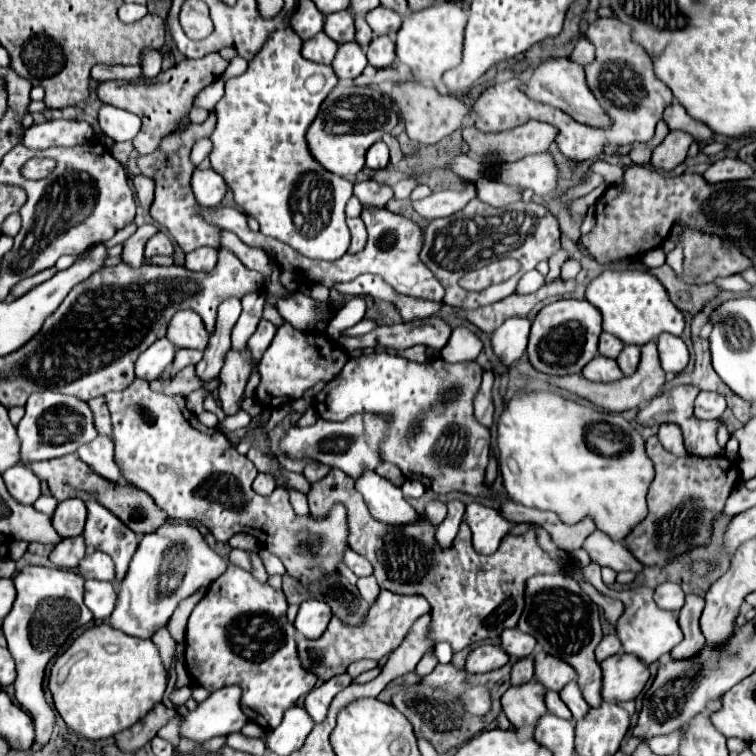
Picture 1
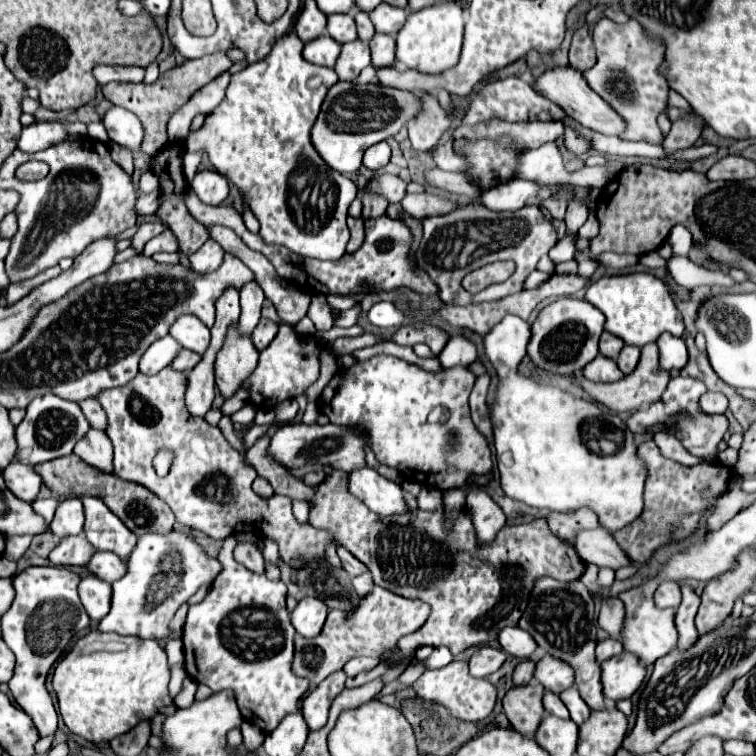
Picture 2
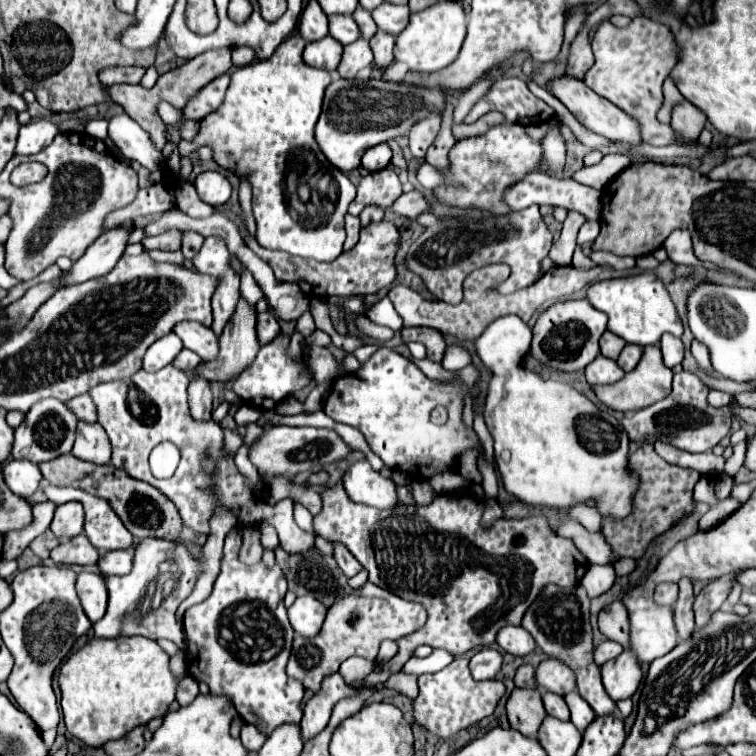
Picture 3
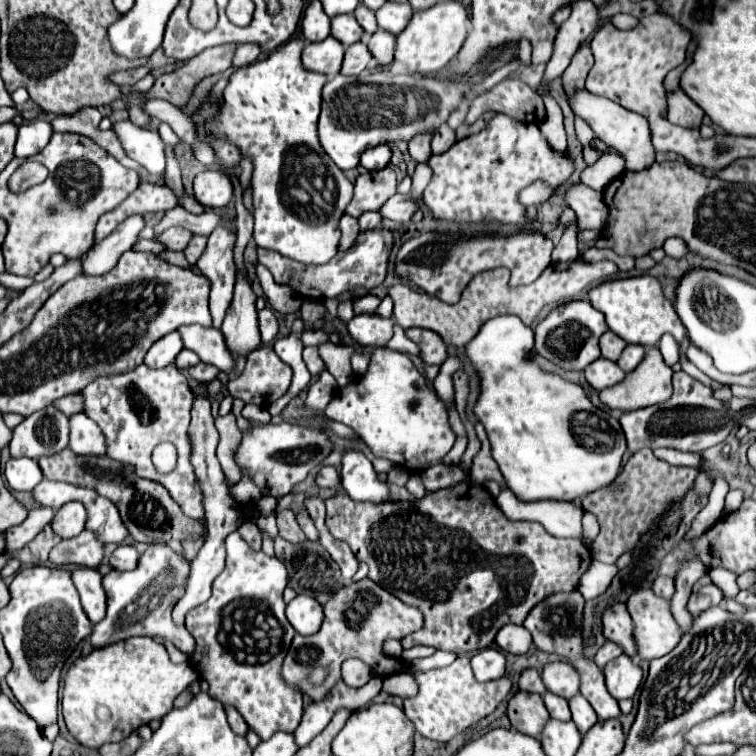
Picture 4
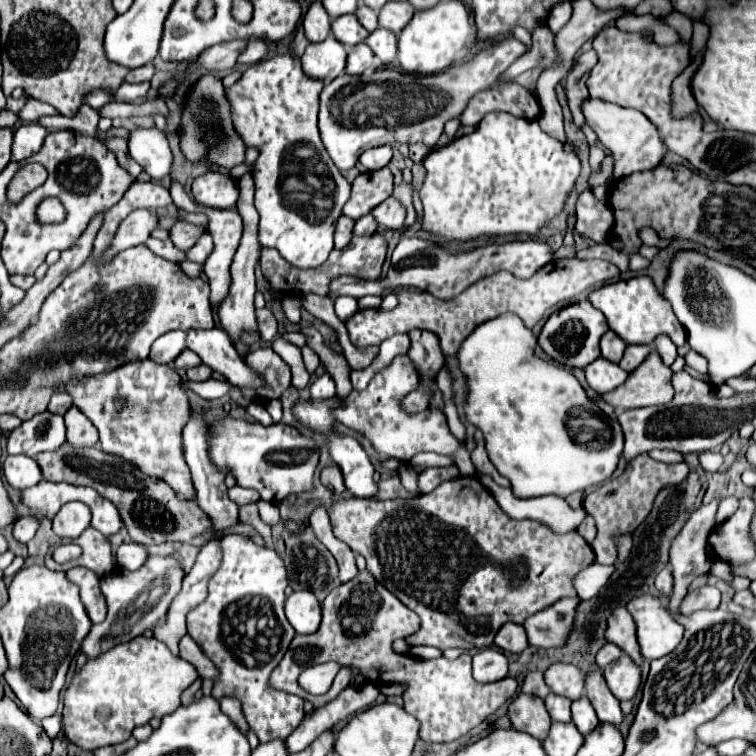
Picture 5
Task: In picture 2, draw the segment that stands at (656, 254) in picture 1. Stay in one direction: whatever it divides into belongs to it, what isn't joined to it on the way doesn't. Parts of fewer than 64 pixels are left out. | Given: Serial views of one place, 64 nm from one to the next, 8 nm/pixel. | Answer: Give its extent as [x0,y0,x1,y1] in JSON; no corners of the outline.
[640,252,666,270]

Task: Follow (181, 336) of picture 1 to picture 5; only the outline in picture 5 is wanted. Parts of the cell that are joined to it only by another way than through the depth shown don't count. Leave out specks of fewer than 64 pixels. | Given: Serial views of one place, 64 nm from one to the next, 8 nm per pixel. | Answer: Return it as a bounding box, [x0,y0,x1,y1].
[186,330,264,388]

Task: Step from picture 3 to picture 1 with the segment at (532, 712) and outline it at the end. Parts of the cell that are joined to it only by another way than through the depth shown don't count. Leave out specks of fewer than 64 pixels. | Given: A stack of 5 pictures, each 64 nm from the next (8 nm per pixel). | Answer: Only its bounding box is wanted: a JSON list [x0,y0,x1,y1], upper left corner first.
[502,682,548,728]

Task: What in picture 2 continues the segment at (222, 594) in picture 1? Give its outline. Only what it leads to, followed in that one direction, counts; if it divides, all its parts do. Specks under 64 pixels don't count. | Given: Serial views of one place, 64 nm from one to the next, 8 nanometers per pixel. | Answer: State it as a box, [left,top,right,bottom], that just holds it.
[182,536,308,734]

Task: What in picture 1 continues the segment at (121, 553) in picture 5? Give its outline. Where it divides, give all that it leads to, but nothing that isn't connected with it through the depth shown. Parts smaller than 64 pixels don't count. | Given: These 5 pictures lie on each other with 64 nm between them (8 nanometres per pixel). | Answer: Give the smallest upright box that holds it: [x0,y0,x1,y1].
[78,552,116,582]

